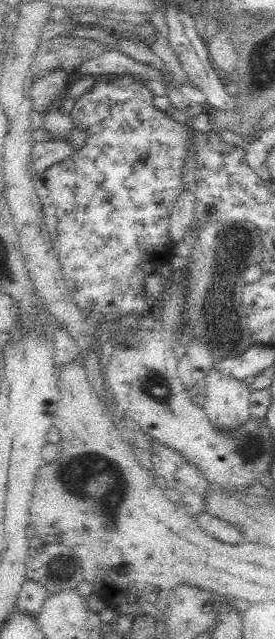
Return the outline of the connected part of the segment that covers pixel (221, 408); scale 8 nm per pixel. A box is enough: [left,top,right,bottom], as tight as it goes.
[202,361,259,429]

